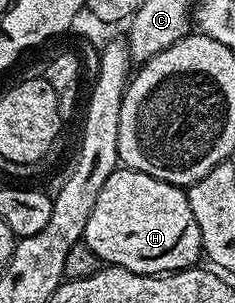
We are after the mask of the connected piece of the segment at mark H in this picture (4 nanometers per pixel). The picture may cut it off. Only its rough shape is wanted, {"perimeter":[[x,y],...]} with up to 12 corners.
{"perimeter":[[126,167],[105,179],[83,240],[144,275],[192,268],[186,192]]}

